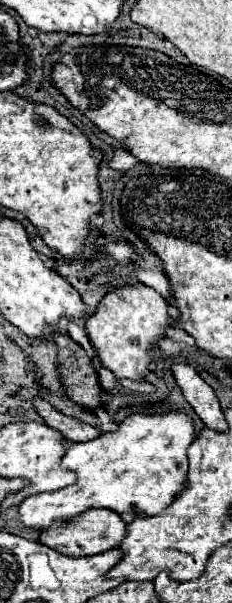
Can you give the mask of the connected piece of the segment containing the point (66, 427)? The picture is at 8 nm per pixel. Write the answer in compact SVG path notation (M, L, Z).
M34 399L34 409L44 419L46 425L50 425L56 431L60 431L68 441L90 441L90 439L96 439L100 435L100 431L94 429L92 425L82 423L82 421L78 421L74 417L62 415L60 411L56 411L44 399Z

